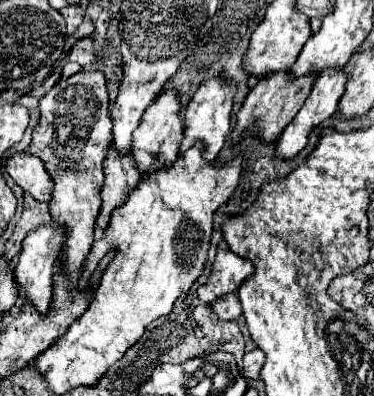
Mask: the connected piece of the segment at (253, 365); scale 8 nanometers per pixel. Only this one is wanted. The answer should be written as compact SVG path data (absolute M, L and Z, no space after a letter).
M255 348L255 350L247 352L247 354L243 356L243 376L245 376L247 380L257 380L257 378L261 376L263 362L265 362L263 350Z

